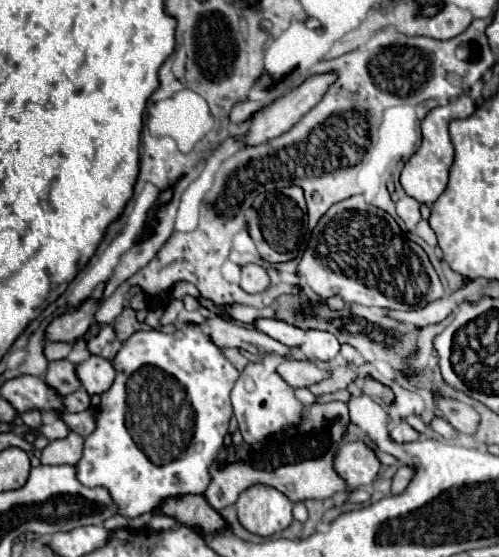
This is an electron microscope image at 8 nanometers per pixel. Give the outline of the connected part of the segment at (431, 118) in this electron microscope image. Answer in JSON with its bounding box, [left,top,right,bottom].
[401,96,475,206]

